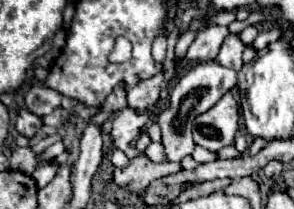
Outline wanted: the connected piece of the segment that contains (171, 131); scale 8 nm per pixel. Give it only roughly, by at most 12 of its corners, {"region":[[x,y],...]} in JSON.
{"region":[[202,61],[180,77],[158,115],[168,161],[192,153],[192,123],[236,85]]}

